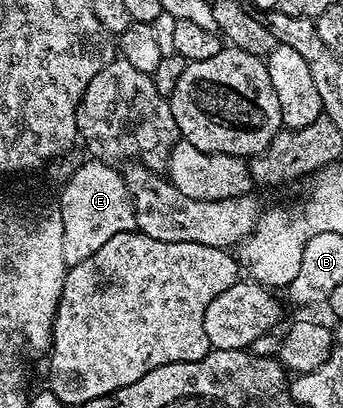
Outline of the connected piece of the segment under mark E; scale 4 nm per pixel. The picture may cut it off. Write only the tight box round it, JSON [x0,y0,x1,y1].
[58,160,136,260]

